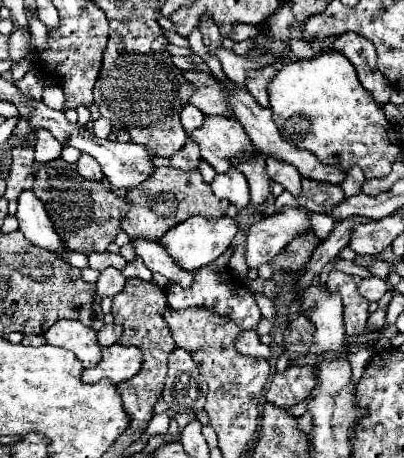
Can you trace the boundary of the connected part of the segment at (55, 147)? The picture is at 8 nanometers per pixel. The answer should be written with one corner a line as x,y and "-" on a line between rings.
38,128
36,134
38,134
36,146
34,146
34,150
36,150
36,162
38,164
46,164
46,162
52,162
52,160
60,158
62,144
48,130

